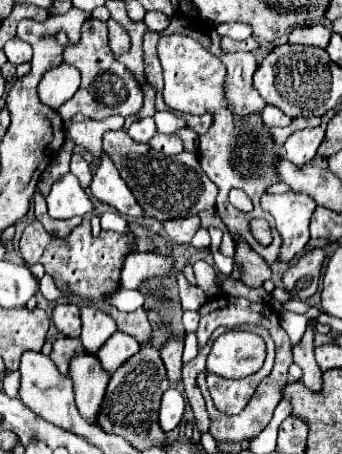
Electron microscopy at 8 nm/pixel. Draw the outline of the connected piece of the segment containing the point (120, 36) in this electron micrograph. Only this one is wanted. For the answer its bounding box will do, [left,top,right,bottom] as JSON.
[107,18,131,56]

